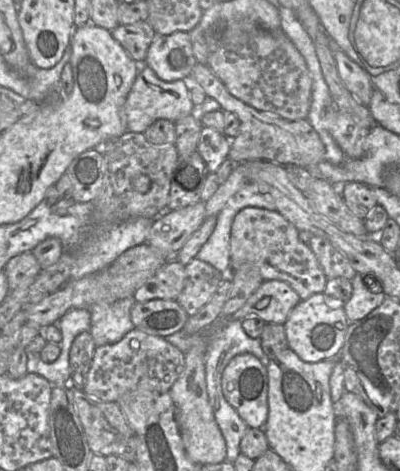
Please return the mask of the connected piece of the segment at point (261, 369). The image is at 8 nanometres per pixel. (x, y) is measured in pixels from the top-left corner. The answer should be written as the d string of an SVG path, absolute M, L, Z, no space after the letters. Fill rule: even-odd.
M251 353L236 355L222 375L222 392L249 428L263 428L268 418L268 375L265 362Z

